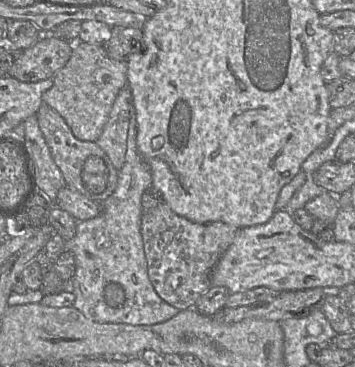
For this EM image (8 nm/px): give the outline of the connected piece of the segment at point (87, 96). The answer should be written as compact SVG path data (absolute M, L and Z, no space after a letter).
M77 41L74 42L70 59L52 80L52 87L42 95L43 103L64 118L75 138L96 143L109 119L119 91L127 85L127 61L109 58L103 45Z

